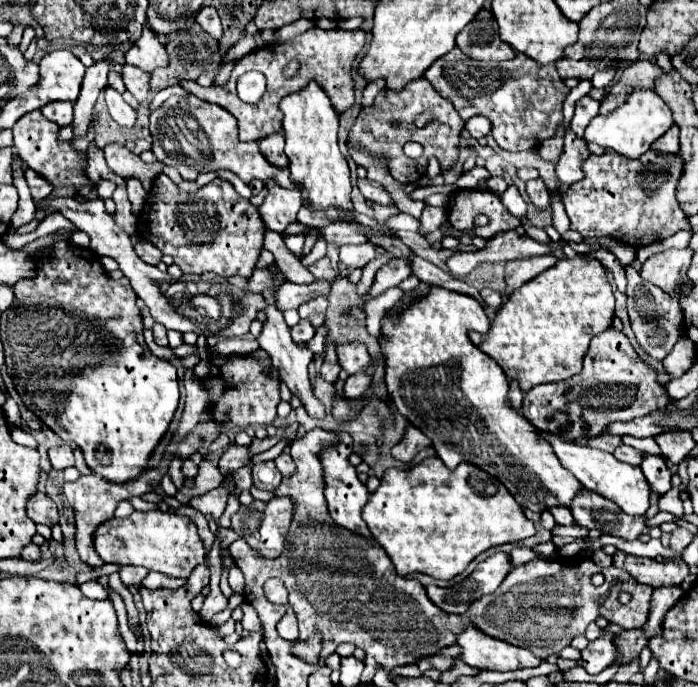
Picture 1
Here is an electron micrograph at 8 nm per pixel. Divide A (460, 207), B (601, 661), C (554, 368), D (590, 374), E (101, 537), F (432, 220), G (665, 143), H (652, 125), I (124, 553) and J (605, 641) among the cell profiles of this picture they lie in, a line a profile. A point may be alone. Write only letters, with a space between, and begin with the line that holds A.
A
B J
C
D
E I
F
G
H

